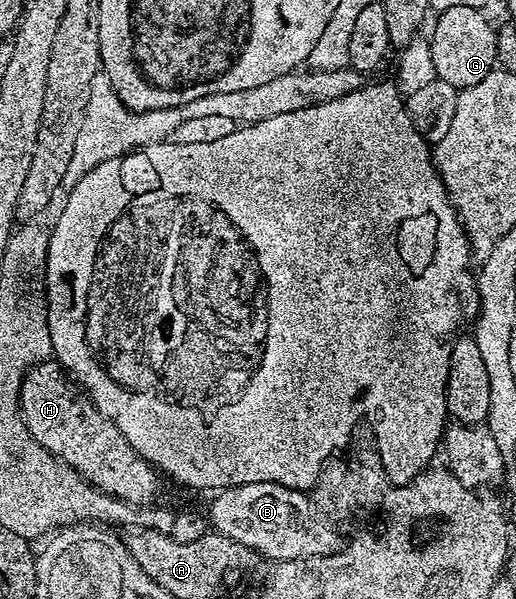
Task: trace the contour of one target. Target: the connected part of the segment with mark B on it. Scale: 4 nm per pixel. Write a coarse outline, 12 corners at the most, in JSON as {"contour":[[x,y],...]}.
{"contour":[[280,483],[225,487],[211,530],[257,556],[337,555],[337,524]]}

